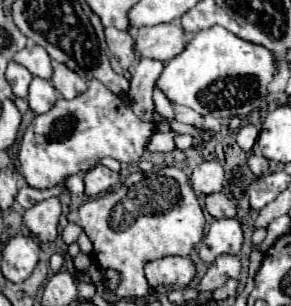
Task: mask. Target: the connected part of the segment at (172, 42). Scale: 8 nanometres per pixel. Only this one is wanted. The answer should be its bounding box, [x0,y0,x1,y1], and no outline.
[136,22,188,60]

